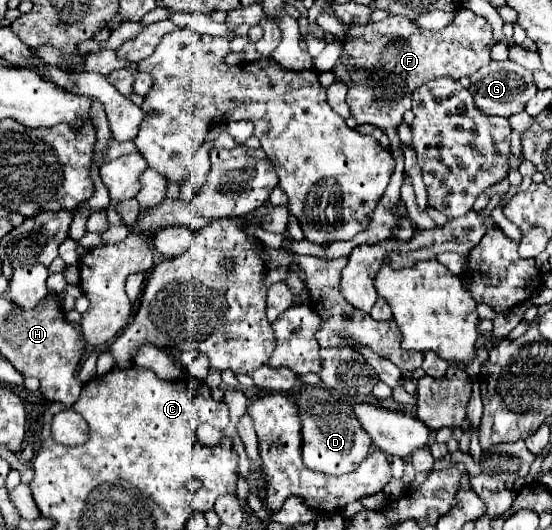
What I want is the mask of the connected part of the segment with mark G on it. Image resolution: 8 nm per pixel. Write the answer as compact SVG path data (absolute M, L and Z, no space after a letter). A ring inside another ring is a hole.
M492 61L490 65L484 65L480 71L476 71L476 75L470 77L468 89L472 91L476 107L484 111L484 115L500 115L500 117L510 117L514 113L524 111L528 99L532 99L536 93L528 71L514 61L502 61L502 63Z

